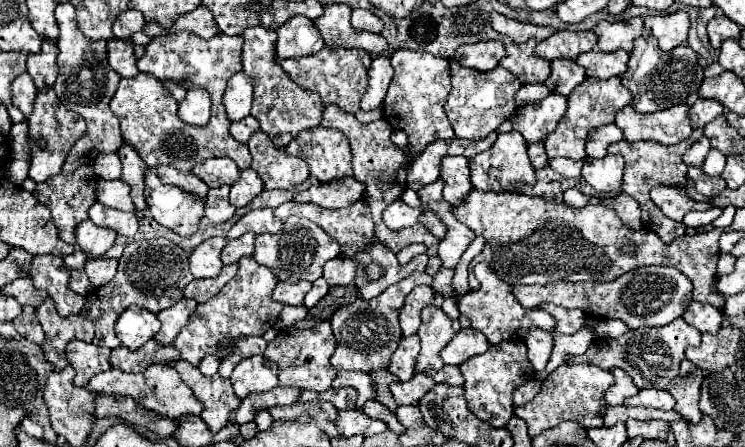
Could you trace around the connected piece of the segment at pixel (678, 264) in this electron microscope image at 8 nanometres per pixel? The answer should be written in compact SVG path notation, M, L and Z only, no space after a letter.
M473 189L471 193L467 193L463 203L453 209L453 215L461 223L465 223L473 233L485 237L485 251L481 251L481 255L475 257L471 263L487 261L497 271L499 279L503 279L511 285L515 285L515 283L547 285L553 281L611 281L611 279L617 279L619 275L623 275L625 271L631 271L631 269L637 269L643 265L667 265L667 267L679 269L685 277L691 279L695 301L711 303L713 307L723 311L725 299L721 293L711 293L711 283L717 277L717 259L719 259L717 239L725 229L711 229L709 233L691 235L691 237L683 235L683 237L675 239L673 243L663 245L659 235L655 235L653 231L647 231L647 229L631 231L613 209L596 204L599 203L599 199L601 197L589 197L577 189L569 189L563 193L563 202L559 203L559 211L557 211L557 205L553 203L553 199L531 197L531 195L523 195L523 193L515 193L515 191Z

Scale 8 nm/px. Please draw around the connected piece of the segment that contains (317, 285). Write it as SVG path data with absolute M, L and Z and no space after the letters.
M321 277L321 279L317 279L317 281L313 283L313 289L307 293L303 305L305 305L305 307L313 307L325 293L327 293L327 283L325 283L325 279Z

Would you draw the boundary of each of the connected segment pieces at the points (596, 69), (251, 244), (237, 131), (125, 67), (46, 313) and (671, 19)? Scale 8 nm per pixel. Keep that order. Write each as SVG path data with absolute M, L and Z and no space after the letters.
M593 49L589 53L583 53L577 57L577 63L585 67L589 77L595 79L609 79L619 77L627 71L627 51L615 51L615 53L603 53L599 49Z
M245 233L243 237L239 239L233 239L225 245L223 253L221 253L221 259L223 259L223 265L231 265L231 263L237 263L241 257L245 255L253 255L255 251L255 233Z
M247 115L247 117L241 119L241 121L231 123L231 135L233 135L239 143L247 143L249 137L251 137L257 129L259 129L259 121L257 121L255 117L251 117L251 115Z
M109 39L109 65L121 75L121 77L135 77L139 73L137 59L133 53L133 45L127 39Z
M45 299L37 309L35 309L37 321L41 323L45 331L45 341L41 343L41 349L45 353L45 359L55 367L55 369L65 369L67 357L65 357L65 345L73 339L81 339L91 343L95 335L95 327L89 319L85 317L59 317L55 303L51 299Z
M685 11L671 15L651 15L645 17L645 29L659 41L659 47L663 51L671 51L673 47L687 41L689 15Z

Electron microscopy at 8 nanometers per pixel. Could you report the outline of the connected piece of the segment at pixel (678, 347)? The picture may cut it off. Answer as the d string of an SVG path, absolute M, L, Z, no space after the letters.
M679 317L663 327L643 327L627 331L617 339L595 339L595 343L591 343L591 347L583 355L573 357L569 365L591 363L601 369L621 367L639 389L667 389L671 385L671 379L675 379L675 375L679 373L679 365L685 359L685 349L699 343L701 333Z

